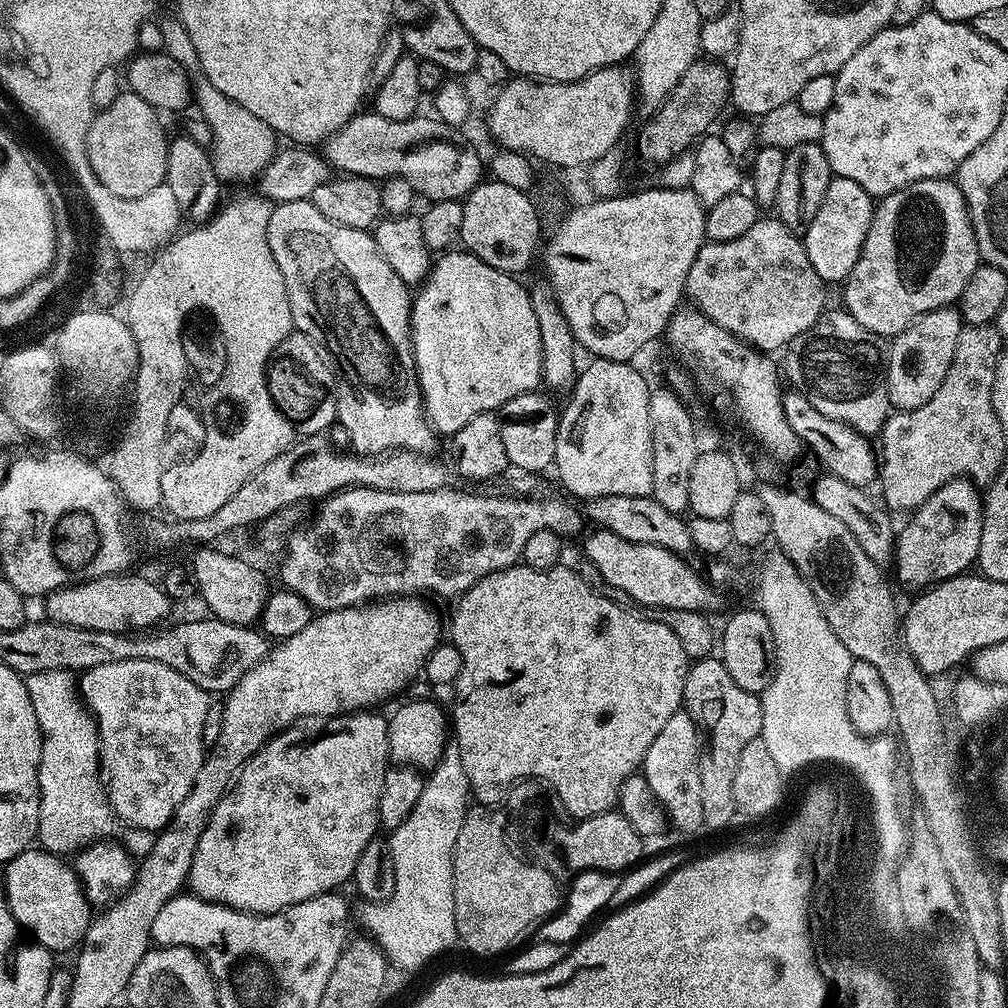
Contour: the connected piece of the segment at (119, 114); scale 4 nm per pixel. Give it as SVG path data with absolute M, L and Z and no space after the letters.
M121 91L110 106L99 109L93 115L92 125L86 134L86 154L98 182L110 190L110 194L122 198L138 198L150 194L154 186L166 181L166 158L170 136L160 125L161 113L142 102L138 94Z

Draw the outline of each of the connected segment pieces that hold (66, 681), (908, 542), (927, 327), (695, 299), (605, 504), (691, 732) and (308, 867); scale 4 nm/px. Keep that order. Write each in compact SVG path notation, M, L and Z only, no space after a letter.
M62 668L30 672L27 673L24 685L30 694L30 706L34 706L34 718L38 718L42 738L40 769L36 775L40 783L40 817L36 823L38 844L45 852L76 854L95 845L92 844L95 840L104 840L122 828L100 782L100 753L93 750L94 724L78 697L78 686L73 673L65 672Z
M961 478L946 482L934 490L907 520L908 525L896 533L894 565L898 583L920 590L949 580L951 576L967 573L971 569L968 567L976 564L984 509L981 493L971 481Z
M949 306L916 317L891 341L892 349L886 352L886 379L888 402L893 409L909 412L934 398L934 390L942 386L950 368L961 327L959 307Z
M778 218L771 219L756 220L754 226L746 230L746 234L733 238L731 242L705 242L698 250L698 258L694 258L684 283L687 299L692 299L689 301L706 319L722 326L722 330L743 344L765 354L776 354L787 348L790 341L820 320L826 308L826 281L818 278L818 270L810 266L803 239L790 231Z
M626 494L595 496L595 498L587 501L583 506L585 507L582 508L583 515L587 519L589 516L596 523L593 525L597 529L609 532L610 534L618 534L618 538L626 538L626 542L662 546L666 550L677 552L682 557L687 557L693 551L693 546L690 542L690 530L687 523L683 519L680 521L681 517L677 513L666 510L666 506L662 506L662 502L658 502L653 496L627 496Z
M678 711L662 726L642 761L642 775L664 808L664 815L680 832L692 832L703 825L702 786L700 785L700 761L702 737L689 712Z
M361 710L345 714L335 721L336 729L333 732L316 732L313 736L308 732L285 730L273 736L268 743L263 744L243 764L231 781L230 787L221 796L215 808L208 813L208 820L204 823L202 834L196 842L196 849L186 873L186 884L191 895L200 896L215 904L224 904L225 907L239 912L251 912L253 916L269 916L271 912L282 912L285 908L293 908L295 904L301 904L321 894L328 894L339 889L336 887L343 880L347 881L351 877L362 850L366 850L366 846L378 832L377 804L384 773L390 767L390 757L388 755L387 719L383 715L375 716L374 713L375 711L372 710Z

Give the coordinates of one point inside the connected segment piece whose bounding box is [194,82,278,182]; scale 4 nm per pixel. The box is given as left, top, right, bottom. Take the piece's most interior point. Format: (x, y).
(241, 144)

